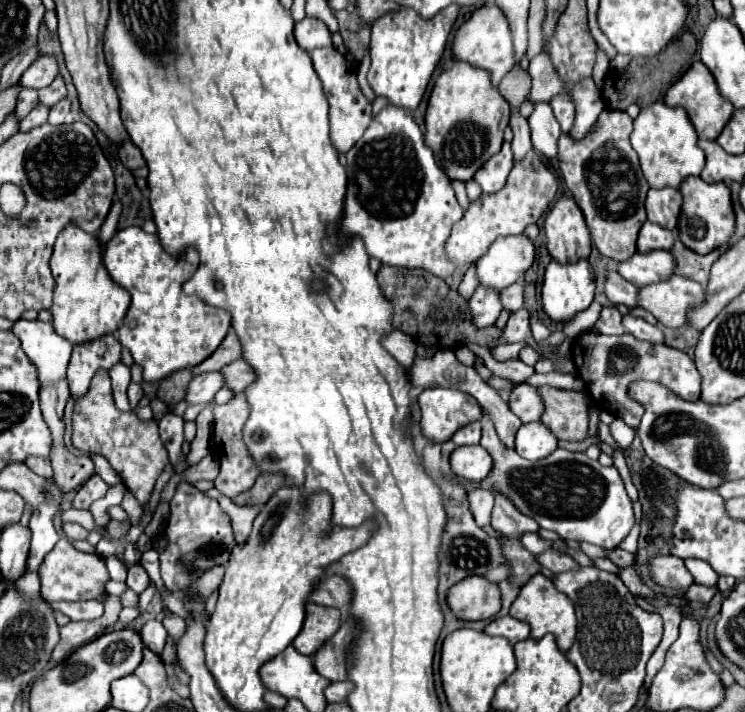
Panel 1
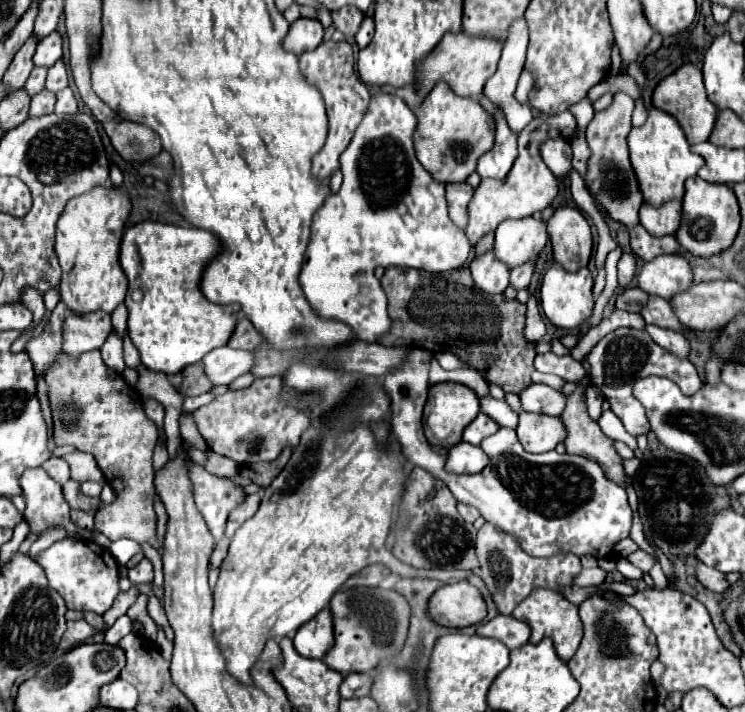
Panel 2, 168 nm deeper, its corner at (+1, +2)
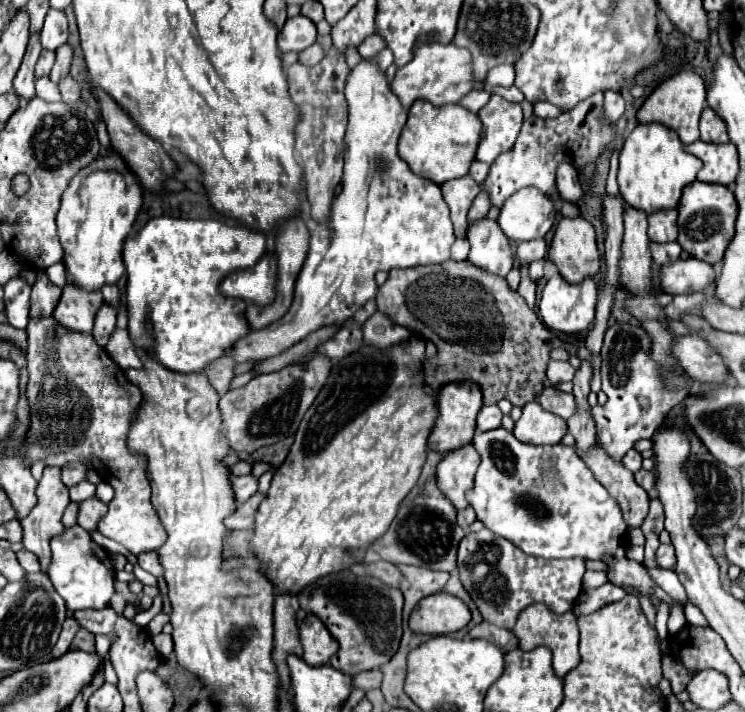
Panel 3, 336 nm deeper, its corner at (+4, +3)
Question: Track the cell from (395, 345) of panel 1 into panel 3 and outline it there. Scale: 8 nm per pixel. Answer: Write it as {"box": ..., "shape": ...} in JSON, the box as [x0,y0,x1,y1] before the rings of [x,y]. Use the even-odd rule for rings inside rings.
{"box":[230,60,454,364],"shape":[[[370,60],[358,62],[346,80],[348,132],[344,148],[342,192],[332,202],[326,224],[308,220],[310,252],[298,274],[290,310],[268,328],[240,338],[230,356],[236,364],[266,360],[326,324],[344,324],[366,300],[376,296],[374,272],[442,264],[450,258],[454,228],[440,186],[414,176],[400,160],[396,144],[406,110],[392,94],[386,74]]]}

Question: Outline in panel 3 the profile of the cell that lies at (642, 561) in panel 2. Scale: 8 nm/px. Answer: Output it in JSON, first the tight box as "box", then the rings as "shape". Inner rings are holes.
{"box":[656,544,676,568],"shape":[[[660,544],[658,548],[658,554],[656,554],[656,560],[662,568],[674,568],[676,564],[676,554],[674,554],[674,548],[672,544]]]}

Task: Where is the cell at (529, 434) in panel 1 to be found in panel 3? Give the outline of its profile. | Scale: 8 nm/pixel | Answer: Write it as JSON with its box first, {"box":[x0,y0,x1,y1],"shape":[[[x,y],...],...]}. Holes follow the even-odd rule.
{"box":[514,402,566,444],"shape":[[[530,402],[522,408],[522,418],[514,428],[514,436],[526,444],[556,444],[566,432],[566,420],[546,412],[538,402]]]}

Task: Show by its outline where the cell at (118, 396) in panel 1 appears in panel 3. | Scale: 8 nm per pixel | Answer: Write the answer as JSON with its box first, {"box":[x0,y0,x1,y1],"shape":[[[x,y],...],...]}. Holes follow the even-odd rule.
{"box":[92,302,116,346],"shape":[[[104,302],[100,306],[100,312],[96,314],[94,330],[92,330],[92,336],[98,342],[98,346],[106,346],[108,344],[108,338],[110,338],[114,328],[116,328],[116,308]]]}

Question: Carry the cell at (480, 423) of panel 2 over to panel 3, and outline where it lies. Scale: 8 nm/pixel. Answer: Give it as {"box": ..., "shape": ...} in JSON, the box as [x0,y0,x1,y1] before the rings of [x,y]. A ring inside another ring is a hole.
{"box":[478,406,502,432],"shape":[[[482,406],[480,414],[478,414],[478,430],[486,432],[486,430],[494,430],[502,424],[502,412],[498,406]]]}

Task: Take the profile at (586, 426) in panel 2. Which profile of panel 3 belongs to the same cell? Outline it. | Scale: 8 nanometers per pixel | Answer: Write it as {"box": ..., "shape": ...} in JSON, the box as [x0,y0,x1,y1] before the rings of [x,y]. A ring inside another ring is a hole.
{"box":[576,446,648,528],"shape":[[[594,446],[594,450],[590,452],[576,452],[592,470],[596,480],[600,480],[600,484],[604,484],[604,488],[608,488],[608,492],[616,496],[628,528],[640,528],[648,516],[648,494],[636,484],[634,474],[626,470],[622,462],[614,462],[598,446]]]}

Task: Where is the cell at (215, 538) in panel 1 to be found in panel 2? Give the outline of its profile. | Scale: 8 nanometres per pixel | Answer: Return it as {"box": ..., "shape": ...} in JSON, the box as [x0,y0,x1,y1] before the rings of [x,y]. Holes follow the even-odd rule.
{"box":[187,461,243,541],"shape":[[[187,461],[189,479],[193,483],[193,497],[199,513],[207,519],[207,527],[211,535],[219,541],[225,531],[227,515],[233,507],[243,501],[243,493],[227,479],[209,475],[203,467]]]}

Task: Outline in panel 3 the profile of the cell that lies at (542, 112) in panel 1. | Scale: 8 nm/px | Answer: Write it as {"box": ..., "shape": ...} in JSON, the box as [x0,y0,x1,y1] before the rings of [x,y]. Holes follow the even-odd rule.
{"box":[556,164,584,204],"shape":[[[560,164],[558,166],[558,174],[556,174],[556,186],[558,186],[558,192],[560,196],[566,200],[566,202],[572,202],[572,204],[578,204],[584,196],[584,190],[578,182],[578,170],[572,166],[572,164]]]}

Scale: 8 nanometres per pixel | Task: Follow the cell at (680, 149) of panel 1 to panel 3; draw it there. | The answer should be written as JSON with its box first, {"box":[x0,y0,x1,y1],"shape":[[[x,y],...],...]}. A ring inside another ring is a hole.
{"box":[620,124,700,214],"shape":[[[662,124],[636,126],[620,150],[620,194],[626,204],[640,208],[646,214],[658,212],[660,208],[676,208],[682,188],[696,180],[700,168],[700,160],[682,148],[682,142],[674,130],[668,130]]]}

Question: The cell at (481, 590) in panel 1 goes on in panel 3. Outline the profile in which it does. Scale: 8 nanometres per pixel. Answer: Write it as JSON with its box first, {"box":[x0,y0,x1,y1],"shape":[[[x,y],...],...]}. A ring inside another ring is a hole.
{"box":[408,592,470,634],"shape":[[[438,592],[420,600],[412,610],[408,626],[418,634],[452,634],[470,622],[468,606],[450,594]]]}

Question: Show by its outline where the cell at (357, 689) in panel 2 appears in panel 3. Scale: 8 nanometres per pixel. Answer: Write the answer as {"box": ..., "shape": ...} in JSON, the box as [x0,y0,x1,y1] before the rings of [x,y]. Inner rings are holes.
{"box":[354,670,382,690],"shape":[[[370,670],[370,672],[362,672],[354,676],[354,686],[362,688],[362,690],[372,690],[372,688],[380,688],[382,682],[382,672],[380,670]]]}

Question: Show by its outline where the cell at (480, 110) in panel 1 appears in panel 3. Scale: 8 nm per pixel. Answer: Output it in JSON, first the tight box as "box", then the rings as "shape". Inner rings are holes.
{"box":[398,100,480,186],"shape":[[[416,100],[408,110],[408,122],[404,124],[404,132],[398,142],[400,158],[408,164],[408,168],[426,180],[436,182],[438,186],[468,174],[470,164],[476,156],[476,144],[480,138],[480,120],[476,114],[464,110],[458,104],[446,104],[434,108],[426,100]]]}

